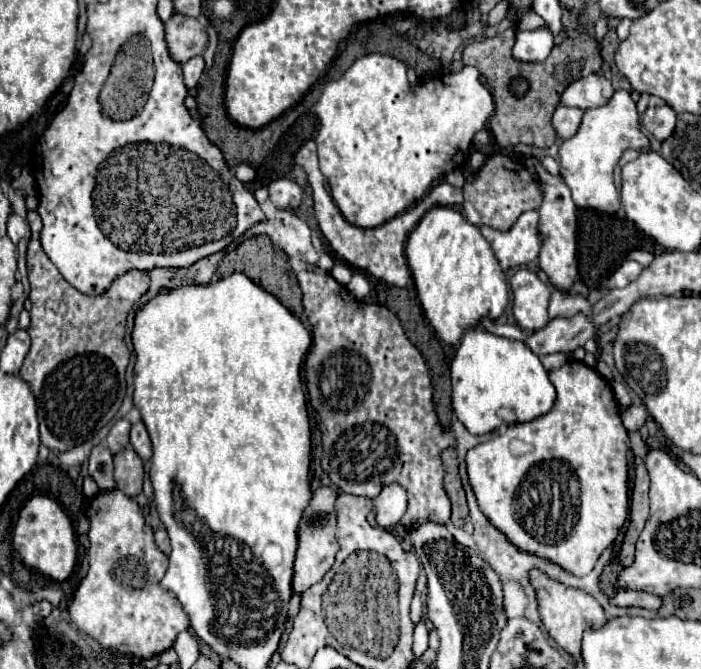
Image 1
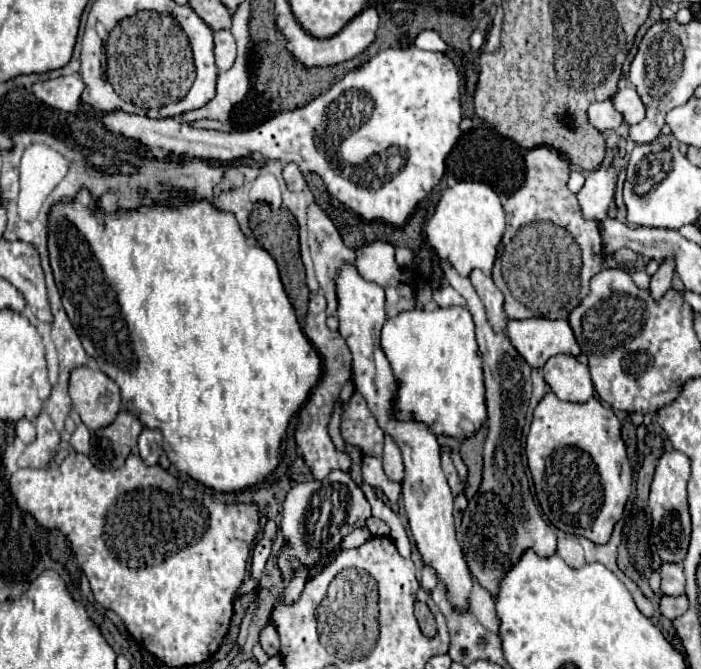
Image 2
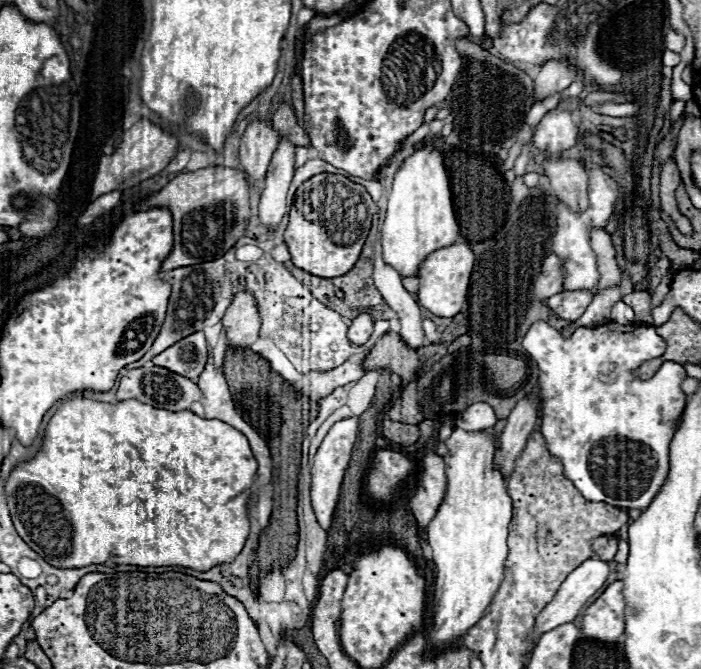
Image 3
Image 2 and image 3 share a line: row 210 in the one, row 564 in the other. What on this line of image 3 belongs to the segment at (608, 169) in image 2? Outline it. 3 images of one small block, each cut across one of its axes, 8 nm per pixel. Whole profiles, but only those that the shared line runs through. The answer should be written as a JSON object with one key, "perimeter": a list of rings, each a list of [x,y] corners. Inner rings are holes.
{"perimeter":[[[590,558],[590,560],[582,562],[574,572],[570,572],[568,578],[566,578],[566,580],[562,582],[562,586],[558,588],[558,592],[556,592],[556,596],[552,598],[552,602],[548,602],[546,608],[538,614],[538,618],[536,618],[536,622],[534,622],[534,628],[532,628],[532,632],[528,634],[528,640],[530,640],[530,642],[536,642],[544,632],[550,632],[552,628],[558,628],[560,624],[572,622],[572,620],[578,616],[578,612],[582,610],[582,606],[586,604],[586,600],[588,600],[596,590],[600,590],[600,588],[604,586],[604,582],[606,582],[606,578],[608,578],[608,572],[610,572],[608,562],[604,562],[604,560],[600,560],[600,558]]]}

